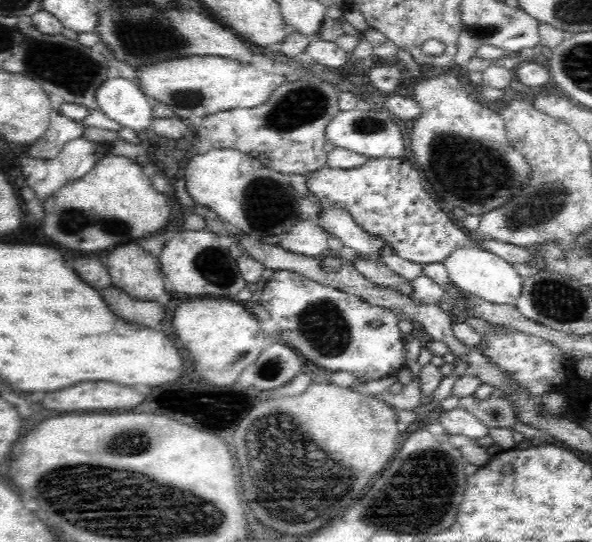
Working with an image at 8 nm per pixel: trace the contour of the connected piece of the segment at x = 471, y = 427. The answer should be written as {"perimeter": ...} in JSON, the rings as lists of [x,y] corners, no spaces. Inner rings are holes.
{"perimeter":[[[456,407],[449,411],[442,411],[439,422],[444,432],[450,434],[464,434],[474,442],[478,438],[488,435],[488,428],[464,407]]]}

